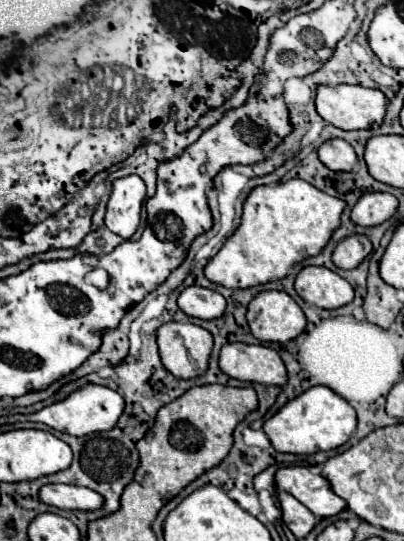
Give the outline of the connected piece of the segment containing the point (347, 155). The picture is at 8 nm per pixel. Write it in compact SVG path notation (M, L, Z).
M328 139L318 147L318 157L332 171L350 171L356 163L356 153L344 139Z

